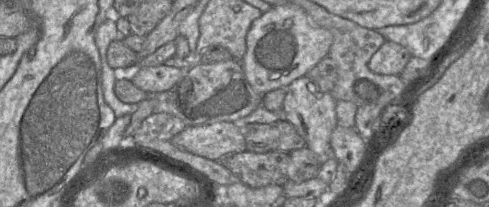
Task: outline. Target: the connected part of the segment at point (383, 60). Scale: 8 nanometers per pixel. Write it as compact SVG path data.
M386 40L371 58L369 68L376 74L400 76L411 57L404 46Z

